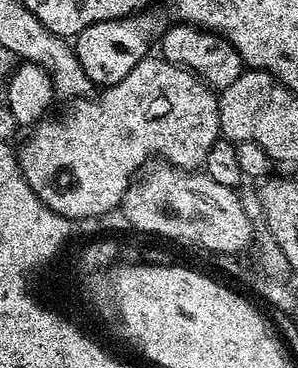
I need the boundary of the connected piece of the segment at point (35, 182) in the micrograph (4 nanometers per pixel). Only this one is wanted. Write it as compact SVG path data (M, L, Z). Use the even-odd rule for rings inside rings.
M149 54L137 62L137 66L133 66L133 70L121 78L121 82L104 87L100 92L103 93L94 99L72 99L68 103L71 105L56 120L40 119L28 131L31 133L27 141L17 148L19 169L23 180L29 182L33 194L37 194L37 198L41 198L49 210L72 222L87 220L90 216L103 216L114 208L116 211L122 205L127 187L136 179L140 169L156 158L184 172L202 169L210 148L221 136L218 95L188 68L171 64L158 55Z

